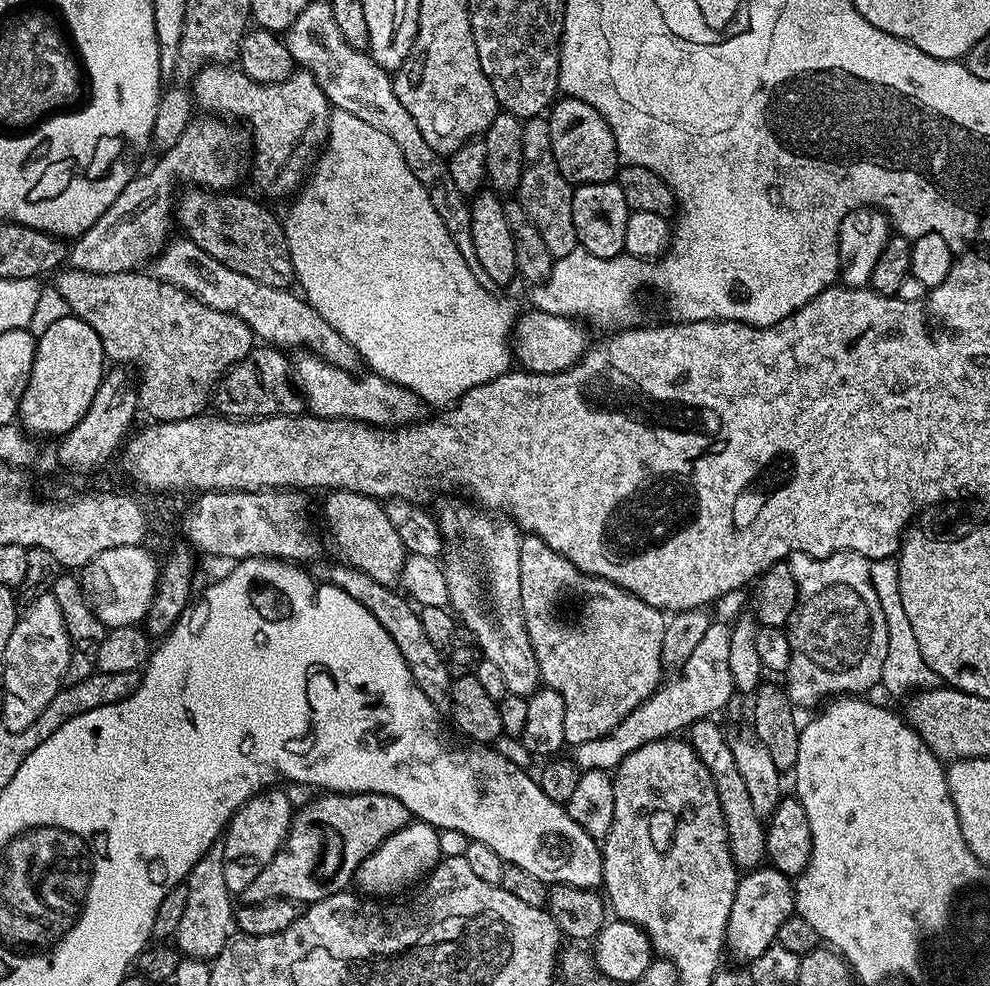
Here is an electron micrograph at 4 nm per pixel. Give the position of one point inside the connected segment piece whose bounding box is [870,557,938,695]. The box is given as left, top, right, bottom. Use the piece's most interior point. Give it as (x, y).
(904, 670)

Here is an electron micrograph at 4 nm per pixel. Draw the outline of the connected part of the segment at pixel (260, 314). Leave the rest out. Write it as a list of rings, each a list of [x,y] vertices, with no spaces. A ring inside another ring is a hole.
[[[173,239],[156,257],[156,279],[178,286],[214,310],[222,310],[226,314],[242,318],[242,322],[250,326],[253,337],[265,345],[281,350],[300,347],[300,350],[307,350],[311,355],[320,356],[328,364],[349,370],[355,369],[358,357],[350,342],[346,342],[346,338],[342,338],[342,334],[338,334],[338,330],[334,330],[334,326],[330,326],[330,322],[326,322],[326,318],[322,318],[322,314],[318,314],[318,310],[309,306],[308,301],[295,291],[262,286],[262,282],[254,282],[254,278],[246,278],[246,274],[230,270],[230,266],[218,262],[218,258],[210,258],[210,254],[194,246],[192,240],[179,239]]]

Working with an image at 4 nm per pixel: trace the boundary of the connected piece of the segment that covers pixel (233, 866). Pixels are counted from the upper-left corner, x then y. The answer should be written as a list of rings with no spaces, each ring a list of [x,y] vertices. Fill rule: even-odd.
[[[272,786],[256,793],[248,799],[232,816],[232,821],[222,837],[226,886],[233,894],[242,894],[254,878],[268,865],[270,858],[278,854],[292,827],[293,806],[287,800],[287,794],[279,787]]]

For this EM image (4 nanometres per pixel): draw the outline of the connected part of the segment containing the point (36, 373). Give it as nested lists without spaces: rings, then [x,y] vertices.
[[[63,314],[44,333],[39,333],[34,354],[34,366],[30,370],[30,382],[20,399],[18,423],[33,437],[59,438],[78,422],[82,414],[90,410],[94,394],[106,375],[106,357],[102,350],[102,338],[90,330],[86,322],[77,316]]]

